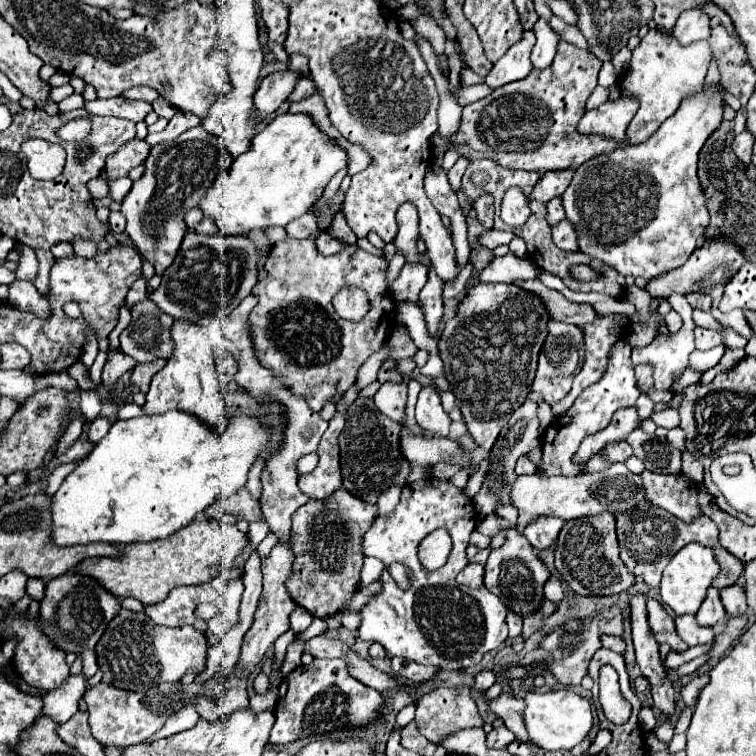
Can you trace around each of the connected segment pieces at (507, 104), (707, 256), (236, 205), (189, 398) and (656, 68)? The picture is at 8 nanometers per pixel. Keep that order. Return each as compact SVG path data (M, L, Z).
M560 38L554 62L548 68L532 70L524 80L516 80L506 86L500 86L490 96L464 106L460 130L452 138L452 144L456 144L460 154L468 160L488 158L488 160L498 162L504 168L520 168L520 170L532 170L532 172L540 172L540 174L548 172L548 170L568 170L568 168L574 170L576 166L588 162L590 158L596 158L600 154L612 154L618 148L630 146L628 140L618 142L608 136L582 136L576 130L578 120L585 114L586 100L592 94L592 90L596 88L600 66L602 66L602 62L596 56L592 56L590 52L580 50L574 44Z
M718 236L718 238L708 238L702 246L698 246L694 250L694 254L690 256L690 260L676 268L676 270L670 270L670 272L664 272L662 276L658 278L652 278L648 280L646 284L646 292L652 296L652 298L668 298L672 292L680 292L680 294L688 294L688 292L704 292L704 294L710 294L712 296L712 307L710 309L713 317L724 328L732 328L734 332L746 336L748 340L754 336L752 328L750 328L743 311L739 312L739 317L730 316L718 310L718 304L720 304L720 298L724 294L724 288L726 284L730 282L730 278L740 270L740 266L746 262L746 256L744 256L744 250L742 246L738 246L732 238L726 238L726 236Z
M280 114L264 130L256 134L252 146L246 154L238 156L228 172L222 172L214 186L208 190L200 208L204 214L212 216L222 234L248 234L250 230L264 230L268 226L286 226L288 222L310 212L316 198L320 198L324 186L332 176L346 168L350 162L346 148L342 148L334 138L326 136L310 114Z
M174 320L170 328L170 338L174 342L174 352L168 358L166 366L154 374L150 390L146 394L144 410L146 414L162 414L168 410L184 410L196 414L206 424L216 430L224 430L228 418L224 416L222 402L222 384L214 366L214 352L204 326L198 326L192 320Z
M656 28L648 30L640 44L632 50L630 66L618 80L622 96L636 98L640 104L626 132L632 144L640 144L646 140L646 136L652 136L660 128L660 124L676 112L686 96L698 94L702 90L710 58L710 46L704 40L682 46L674 38L664 38Z

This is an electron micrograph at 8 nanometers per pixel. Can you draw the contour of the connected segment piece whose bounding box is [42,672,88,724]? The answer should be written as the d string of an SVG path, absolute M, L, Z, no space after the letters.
M84 672L70 674L56 690L48 692L44 700L44 714L52 720L64 724L78 712L78 702L86 692L86 676Z

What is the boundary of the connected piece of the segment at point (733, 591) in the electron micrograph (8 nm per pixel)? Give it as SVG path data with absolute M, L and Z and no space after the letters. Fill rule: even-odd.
M730 586L720 590L720 600L724 610L730 616L742 616L746 614L746 598L744 598L744 590L740 586Z

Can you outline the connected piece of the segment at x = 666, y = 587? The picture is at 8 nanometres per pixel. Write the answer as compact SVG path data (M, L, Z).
M688 544L684 546L666 566L662 584L660 584L660 596L670 610L674 610L678 616L680 614L696 614L700 604L706 598L708 588L712 586L712 580L720 574L720 564L716 562L714 548L702 546L702 544Z

